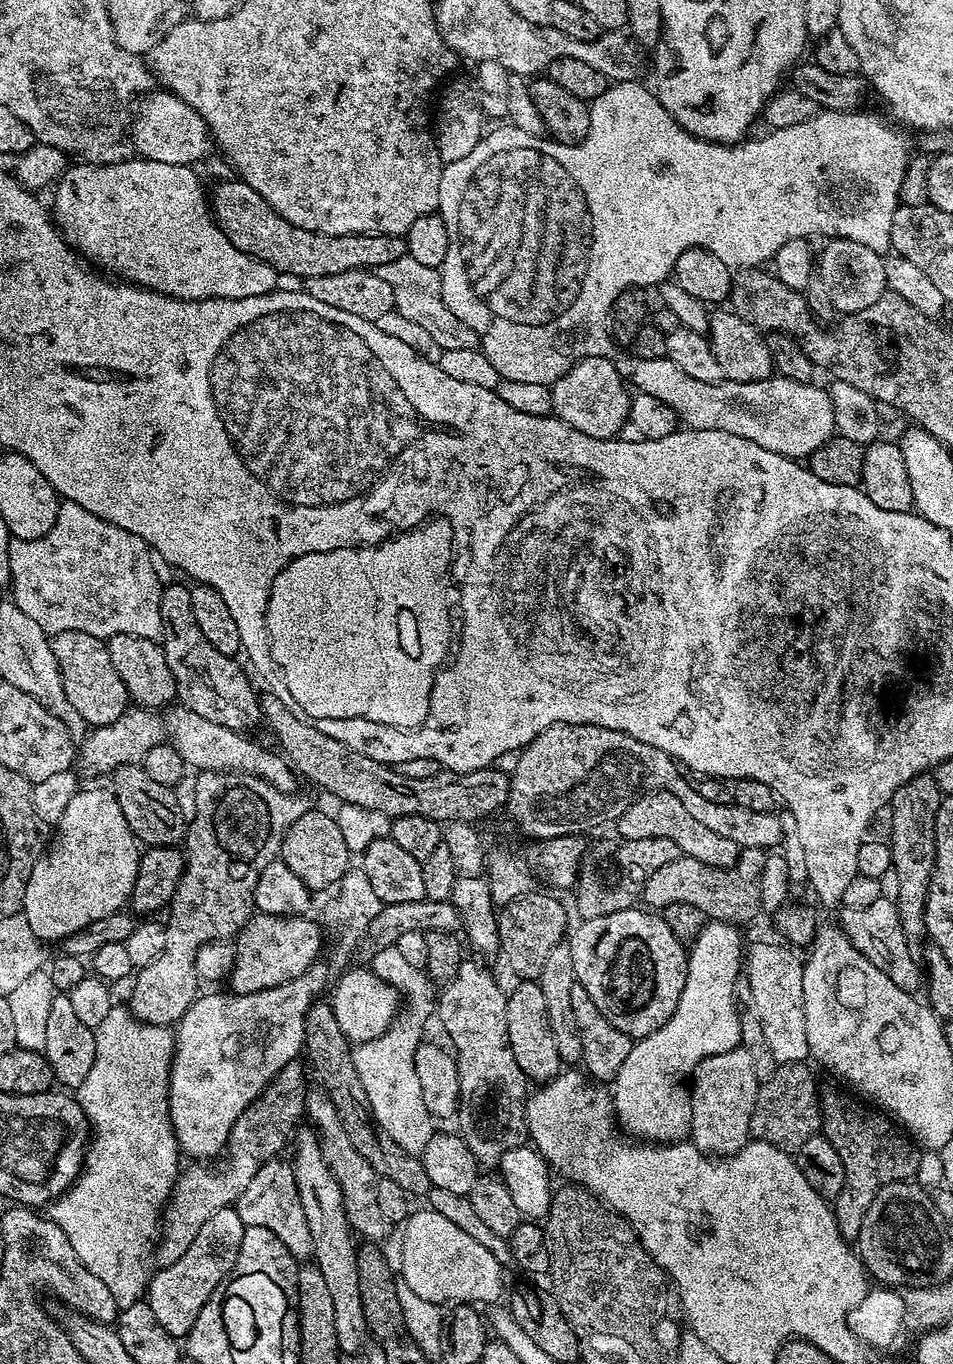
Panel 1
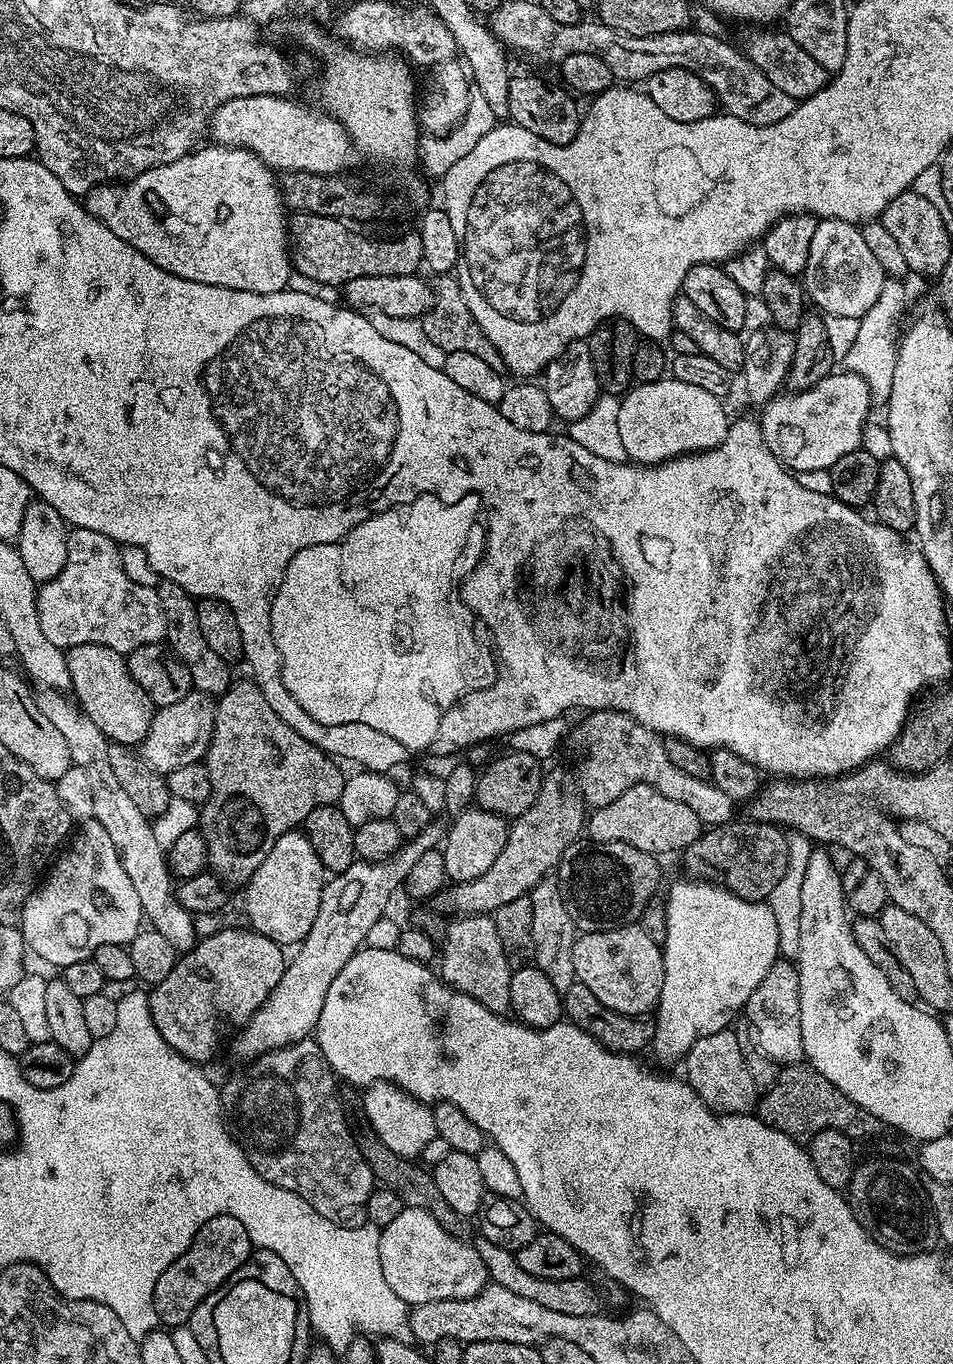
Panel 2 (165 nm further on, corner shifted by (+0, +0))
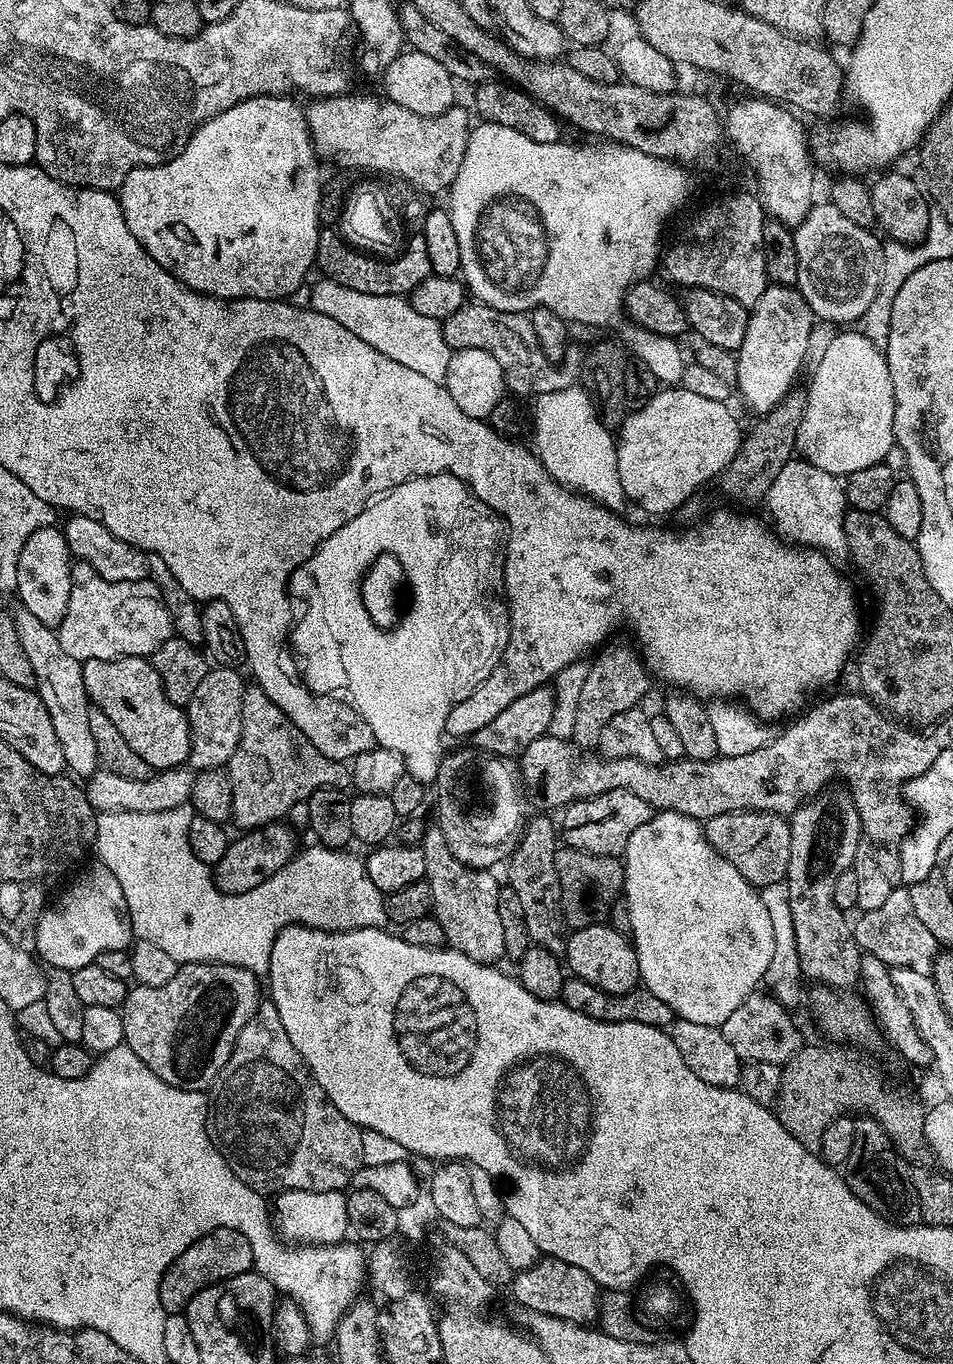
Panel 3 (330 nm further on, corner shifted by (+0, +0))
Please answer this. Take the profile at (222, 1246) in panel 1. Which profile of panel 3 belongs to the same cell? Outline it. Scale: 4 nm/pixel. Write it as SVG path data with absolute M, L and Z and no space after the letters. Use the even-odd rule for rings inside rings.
M219 1228L194 1242L162 1274L158 1286L158 1298L165 1313L180 1314L187 1309L188 1303L202 1290L212 1284L220 1284L232 1276L253 1271L254 1250L241 1232L233 1228Z

